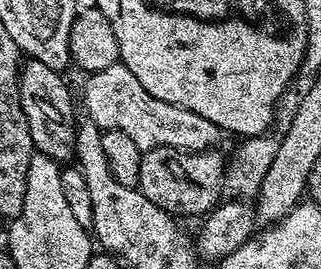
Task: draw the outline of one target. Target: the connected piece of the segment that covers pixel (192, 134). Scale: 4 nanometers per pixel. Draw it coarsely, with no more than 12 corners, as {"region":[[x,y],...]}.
{"region":[[125,65],[84,80],[88,120],[143,151],[217,147],[223,130],[155,99]]}

